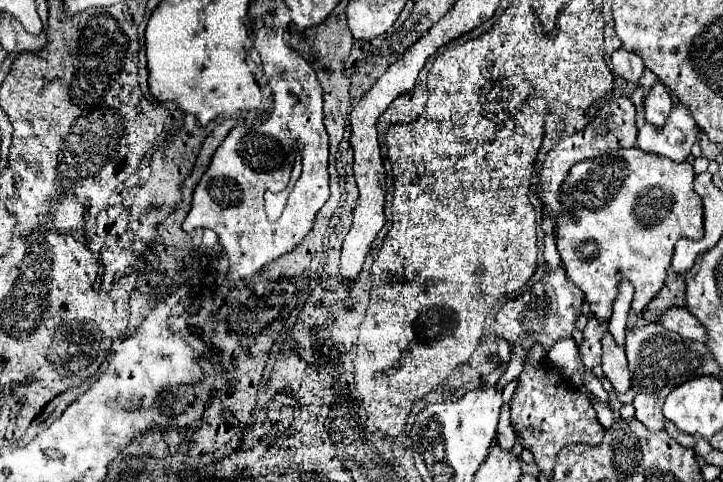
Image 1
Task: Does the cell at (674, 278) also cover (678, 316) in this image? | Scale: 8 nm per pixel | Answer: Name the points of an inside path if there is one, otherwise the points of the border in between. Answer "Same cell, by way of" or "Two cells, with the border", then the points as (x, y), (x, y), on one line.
Two cells, with the border (660, 322), (660, 316), (667, 309), (678, 306), (685, 306)

